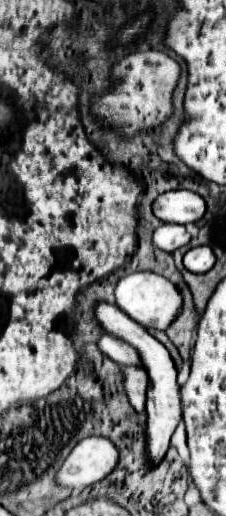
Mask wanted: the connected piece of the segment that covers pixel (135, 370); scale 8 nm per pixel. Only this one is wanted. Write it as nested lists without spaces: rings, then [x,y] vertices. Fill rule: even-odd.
[[[120,366],[120,372],[124,380],[124,390],[132,408],[136,412],[144,412],[148,374],[144,372],[144,368],[138,368],[138,366]]]

